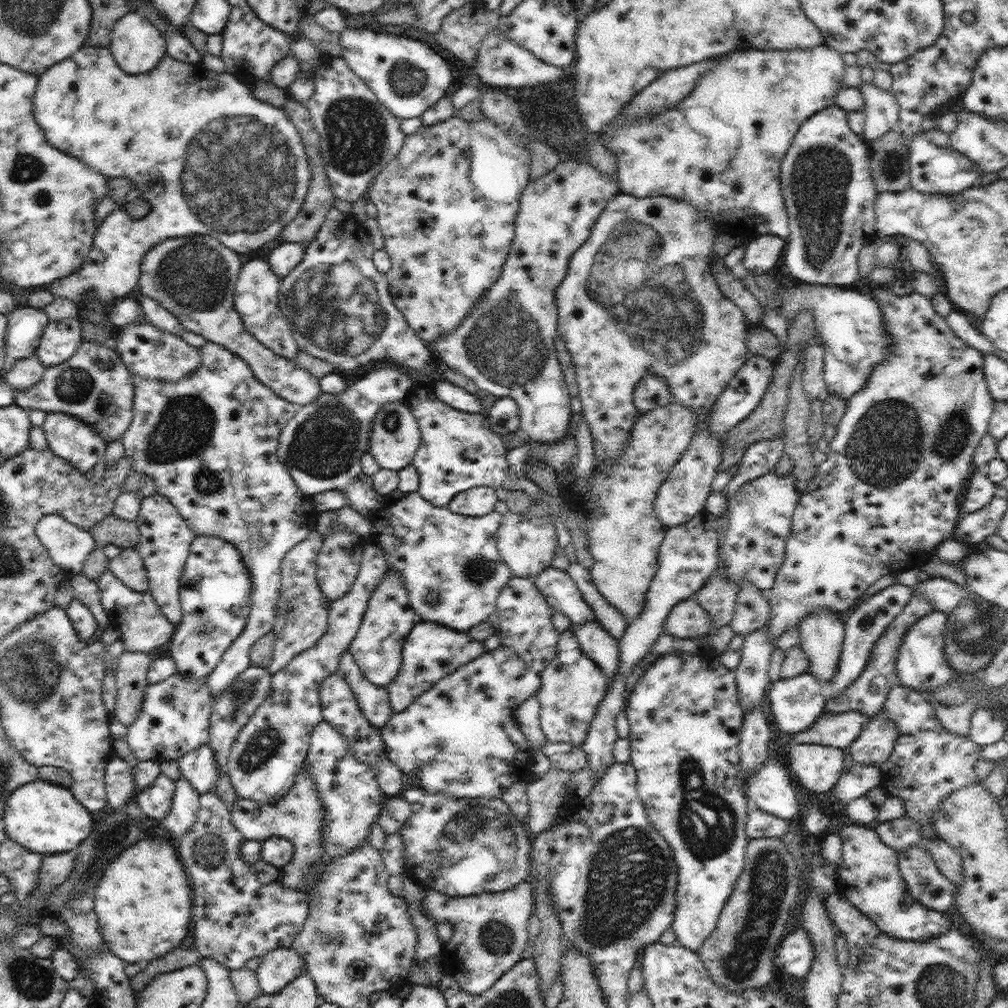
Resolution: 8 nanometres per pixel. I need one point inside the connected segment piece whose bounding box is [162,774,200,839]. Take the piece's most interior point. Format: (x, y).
(183, 814)

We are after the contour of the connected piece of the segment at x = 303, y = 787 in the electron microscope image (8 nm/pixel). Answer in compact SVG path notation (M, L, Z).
M303 764L301 774L296 777L293 788L280 802L268 804L258 800L238 798L232 805L230 813L234 826L246 840L263 842L274 835L290 840L295 848L293 859L288 865L279 869L279 877L276 881L282 883L285 888L296 890L302 881L313 875L313 870L321 863L324 817L325 810L322 808L322 801L318 798L317 787L307 764Z

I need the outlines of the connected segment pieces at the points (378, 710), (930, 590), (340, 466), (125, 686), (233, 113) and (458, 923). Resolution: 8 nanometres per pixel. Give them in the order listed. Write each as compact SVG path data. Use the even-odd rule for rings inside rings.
M349 649L341 652L340 666L336 674L344 678L350 685L358 700L358 706L364 717L374 727L384 727L393 716L387 687L372 684L355 663Z
M932 577L926 581L918 582L916 589L912 590L913 596L922 593L934 605L933 611L950 614L968 595L958 584L946 578Z
M380 366L368 376L347 385L344 392L323 392L314 402L298 406L279 436L277 458L286 466L298 489L314 495L339 490L346 495L346 505L362 516L385 506L384 495L372 488L371 476L362 472L362 455L369 451L371 428L377 412L387 402L402 402L416 376L404 367Z
M124 651L115 672L118 700L111 712L121 724L132 726L142 708L144 693L149 685L147 672L154 655L145 652Z
M85 43L71 57L52 65L46 72L38 76L38 86L32 100L32 111L35 119L43 128L46 140L52 146L79 158L86 166L94 168L100 174L107 176L108 179L118 176L129 178L133 186L140 190L141 197L145 198L151 207L148 214L140 219L130 218L124 205L108 214L102 220L100 226L97 226L94 233L93 248L88 253L81 269L73 275L55 280L51 284L51 293L55 297L63 296L75 304L85 300L85 298L97 298L101 302L113 305L128 296L137 294L143 258L151 248L154 248L159 243L164 243L166 239L196 234L207 235L218 239L218 241L234 250L234 252L244 254L248 250L256 250L256 248L274 241L274 238L278 238L284 227L290 224L292 219L300 212L300 207L303 205L311 179L311 168L302 139L295 124L292 124L283 108L275 108L266 102L262 102L262 100L258 100L250 92L251 90L247 83L226 71L223 73L214 72L202 66L201 61L194 63L182 62L172 58L166 52L158 66L153 68L152 71L143 72L142 74L128 74L118 66L109 47L92 46L89 43Z
M524 880L507 891L455 897L448 897L446 893L427 889L423 900L423 911L430 917L430 920L434 920L434 924L450 922L454 925L454 933L452 933L450 940L443 944L441 954L438 957L442 960L445 974L452 976L464 992L468 992L472 996L480 996L492 988L506 971L512 969L528 954L531 944L528 925L530 915L535 908L535 890L533 887L533 881Z

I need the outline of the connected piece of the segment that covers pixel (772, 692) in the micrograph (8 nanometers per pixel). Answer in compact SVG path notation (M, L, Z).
M809 672L802 673L794 678L781 677L772 682L767 689L767 696L770 700L770 710L774 715L775 725L782 732L802 732L812 727L812 724L821 716L824 711L824 696L820 693L822 687L814 675Z

